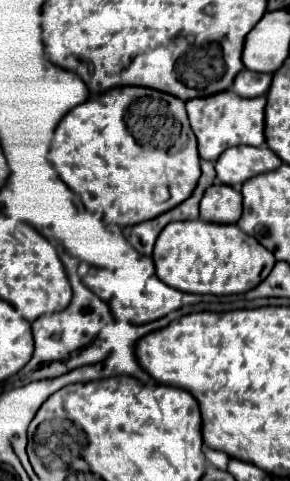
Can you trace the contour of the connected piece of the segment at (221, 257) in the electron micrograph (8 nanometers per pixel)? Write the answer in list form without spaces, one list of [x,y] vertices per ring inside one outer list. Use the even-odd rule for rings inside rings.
[[[200,220],[170,222],[154,246],[156,276],[170,288],[188,294],[244,294],[256,288],[274,264],[272,252],[260,246],[256,238],[240,232],[236,224],[210,224]]]

